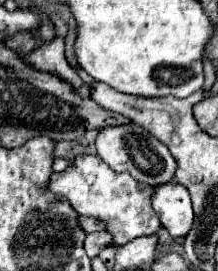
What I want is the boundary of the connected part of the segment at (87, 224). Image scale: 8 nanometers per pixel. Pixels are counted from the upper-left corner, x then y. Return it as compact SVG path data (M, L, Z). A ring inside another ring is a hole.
M81 216L81 218L79 218L79 224L81 224L81 228L83 228L87 234L105 230L105 222L99 222L97 218L85 218L85 216Z

